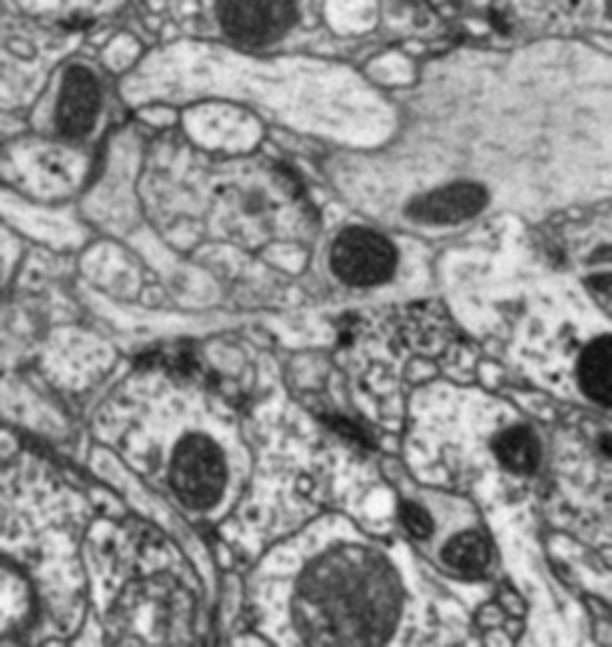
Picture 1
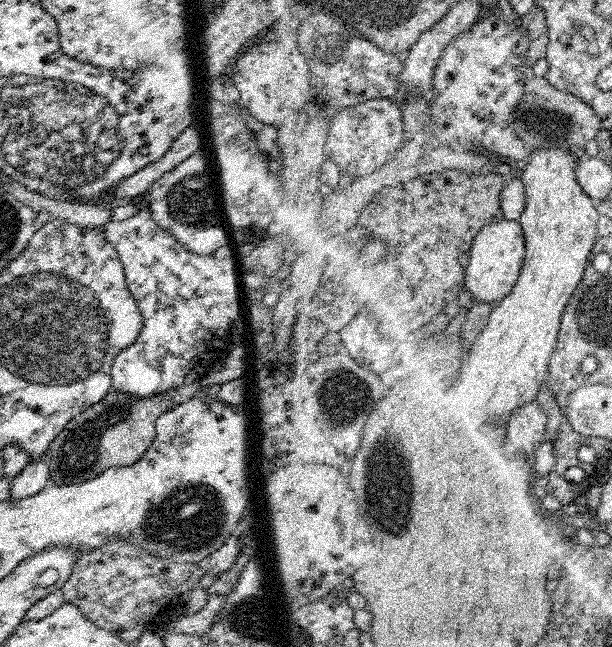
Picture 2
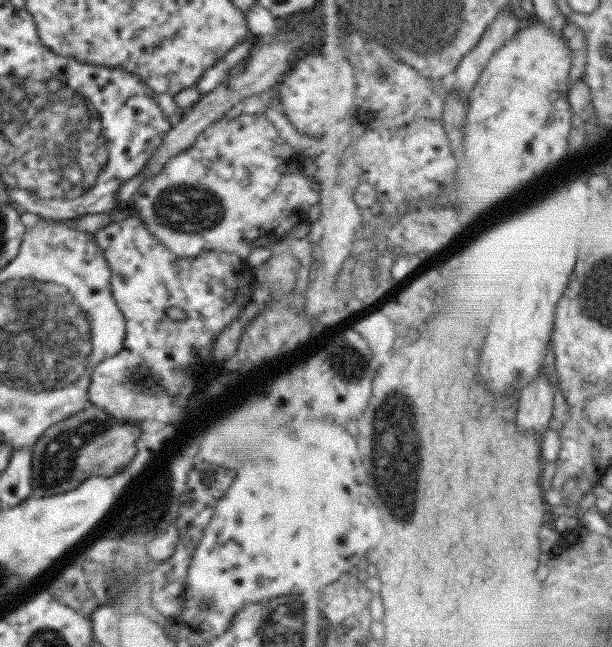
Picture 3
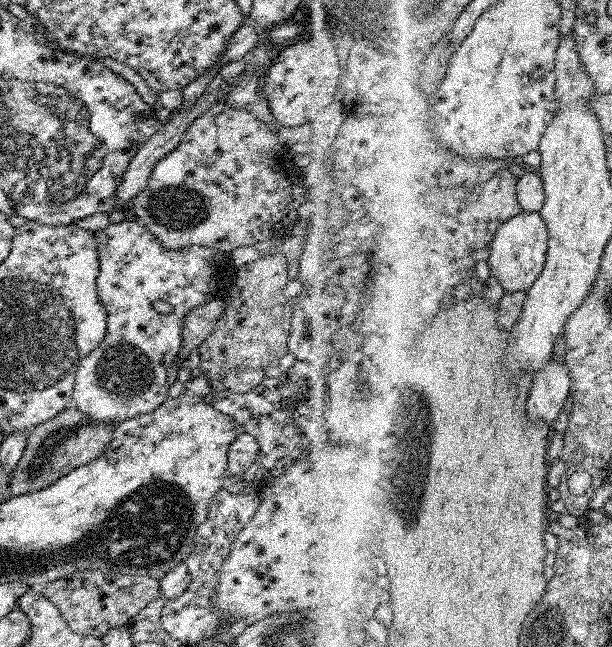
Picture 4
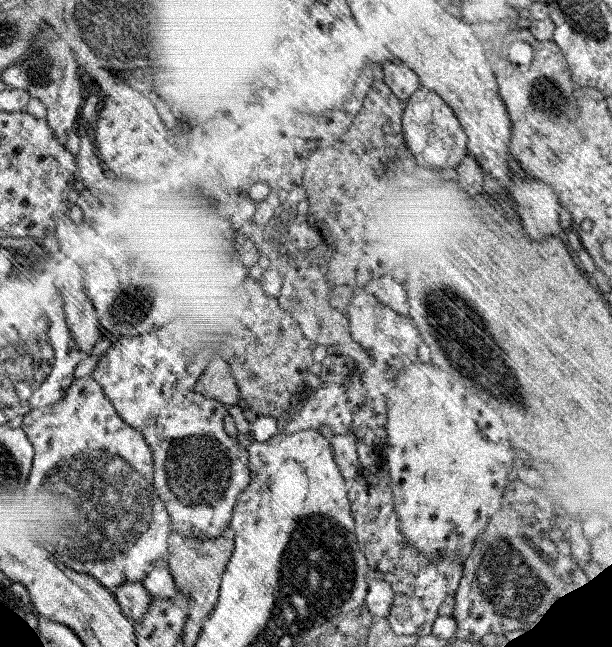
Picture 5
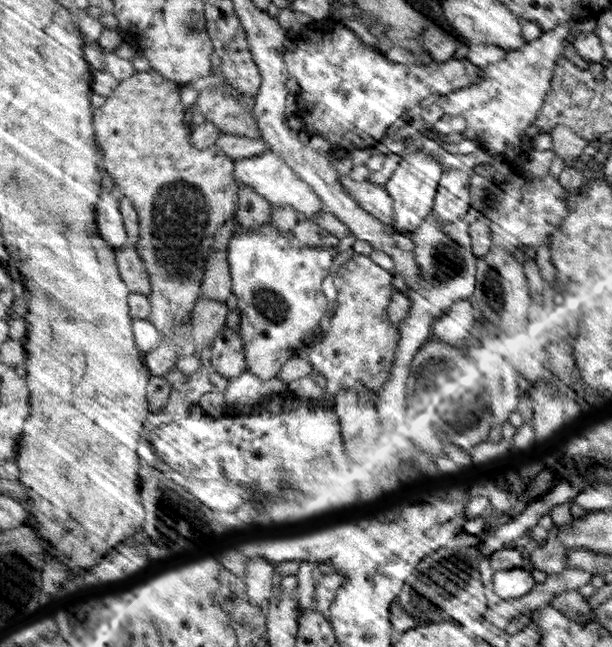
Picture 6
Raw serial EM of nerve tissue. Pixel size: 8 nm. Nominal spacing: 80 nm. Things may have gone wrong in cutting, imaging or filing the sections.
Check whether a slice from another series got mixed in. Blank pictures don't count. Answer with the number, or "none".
6

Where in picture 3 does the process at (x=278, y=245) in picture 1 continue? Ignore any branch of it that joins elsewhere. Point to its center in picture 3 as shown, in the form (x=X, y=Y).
(x=380, y=332)

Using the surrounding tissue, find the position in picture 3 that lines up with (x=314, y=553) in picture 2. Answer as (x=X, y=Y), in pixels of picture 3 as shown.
(x=329, y=531)

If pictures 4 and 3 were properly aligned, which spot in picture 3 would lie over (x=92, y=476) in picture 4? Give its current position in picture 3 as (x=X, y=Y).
(x=108, y=485)

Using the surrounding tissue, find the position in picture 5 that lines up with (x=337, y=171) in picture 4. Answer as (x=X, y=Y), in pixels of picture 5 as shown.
(x=228, y=173)

